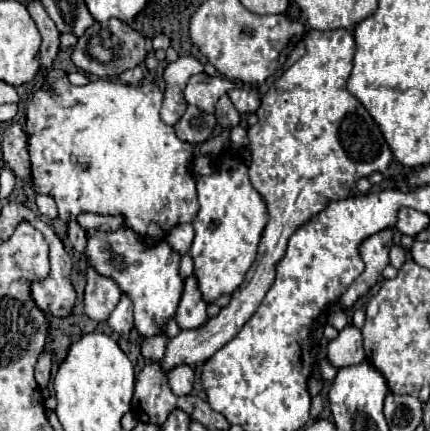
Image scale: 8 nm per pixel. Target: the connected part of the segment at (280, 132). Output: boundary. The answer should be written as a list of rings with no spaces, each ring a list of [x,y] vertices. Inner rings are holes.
[[[345,28],[329,32],[309,30],[303,42],[307,46],[305,56],[269,86],[257,110],[259,122],[247,132],[253,156],[249,178],[269,208],[269,222],[263,230],[257,258],[241,286],[231,294],[231,302],[215,318],[209,318],[199,330],[181,330],[167,344],[161,362],[163,370],[179,364],[201,364],[219,346],[227,344],[243,328],[243,322],[255,314],[255,306],[263,302],[263,294],[267,294],[275,278],[275,264],[283,258],[289,236],[321,212],[327,200],[347,198],[357,180],[369,178],[373,172],[385,172],[393,160],[393,152],[377,122],[345,86],[353,68],[353,34]]]

